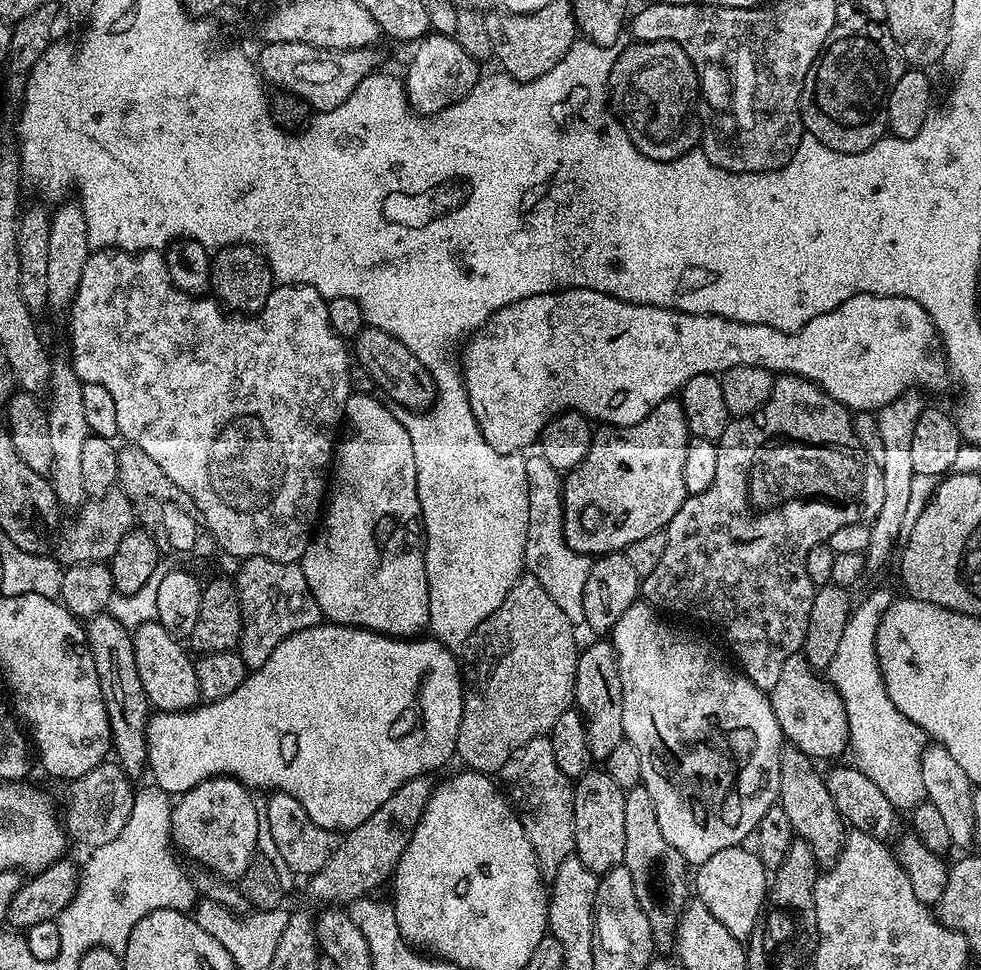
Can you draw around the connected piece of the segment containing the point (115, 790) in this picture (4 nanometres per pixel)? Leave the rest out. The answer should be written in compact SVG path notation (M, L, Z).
M108 760L94 766L86 774L67 785L68 793L62 804L62 823L71 839L85 844L91 850L111 842L117 838L132 815L135 787L130 784L128 774L121 770L119 764Z

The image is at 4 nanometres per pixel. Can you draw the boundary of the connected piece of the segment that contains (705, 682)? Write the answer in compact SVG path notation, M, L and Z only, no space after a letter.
M637 602L630 606L630 610L626 610L626 614L622 614L622 618L618 618L610 633L610 643L614 646L618 658L618 674L622 678L622 726L625 740L629 740L634 750L638 750L638 758L642 758L642 786L650 790L662 836L666 838L666 842L670 842L670 846L674 846L674 850L678 850L678 854L682 854L684 861L689 865L699 866L706 862L706 858L718 854L718 850L740 846L748 834L756 831L762 814L766 814L766 810L770 810L770 806L777 803L780 795L780 750L786 741L778 726L778 718L774 718L769 693L754 686L754 682L750 682L750 678L746 678L743 672L733 667L729 657L723 651L720 653L710 641L703 640L700 636L691 636L690 633L667 624L663 618L665 619L651 604Z

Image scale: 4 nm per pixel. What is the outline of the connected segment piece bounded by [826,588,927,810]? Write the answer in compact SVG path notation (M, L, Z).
M878 588L853 607L852 617L846 622L846 631L842 633L838 650L834 653L834 662L830 662L826 669L826 679L844 699L851 751L860 756L872 756L873 762L880 764L880 769L871 773L872 780L880 784L886 798L890 798L897 810L911 810L926 800L926 786L922 780L926 737L922 728L910 722L910 718L890 702L876 653L878 626L893 599L893 593Z

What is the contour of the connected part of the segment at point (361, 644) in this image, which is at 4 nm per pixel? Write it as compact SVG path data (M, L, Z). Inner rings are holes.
M321 622L312 628L298 630L298 634L290 634L278 646L274 646L274 654L262 662L262 666L251 669L248 677L234 690L234 694L226 694L221 700L209 700L186 712L153 711L148 717L146 742L148 743L148 768L152 772L151 779L162 790L171 794L189 792L194 786L212 779L213 776L230 776L239 780L245 788L268 788L267 790L283 790L289 792L302 806L306 806L306 814L318 822L326 831L343 834L352 828L362 826L394 790L398 790L415 776L432 774L448 759L456 756L456 739L458 726L464 717L464 682L462 664L457 653L434 638L397 638L383 636L380 632L371 632L365 628L352 628L349 624Z

